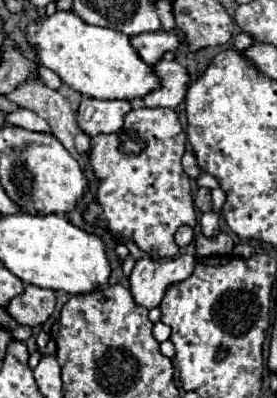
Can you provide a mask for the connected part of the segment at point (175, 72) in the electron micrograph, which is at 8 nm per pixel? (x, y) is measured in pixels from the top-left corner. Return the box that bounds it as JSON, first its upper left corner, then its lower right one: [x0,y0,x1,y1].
[143,60,189,108]

